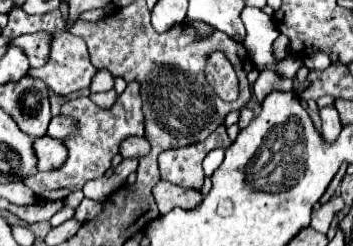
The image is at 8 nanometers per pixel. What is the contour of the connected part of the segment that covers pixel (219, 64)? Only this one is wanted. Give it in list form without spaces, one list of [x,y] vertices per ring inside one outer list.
[[[219,51],[213,53],[207,59],[205,67],[205,77],[213,91],[223,99],[223,101],[233,101],[239,95],[239,83],[236,72],[233,71],[233,65],[221,55]]]

